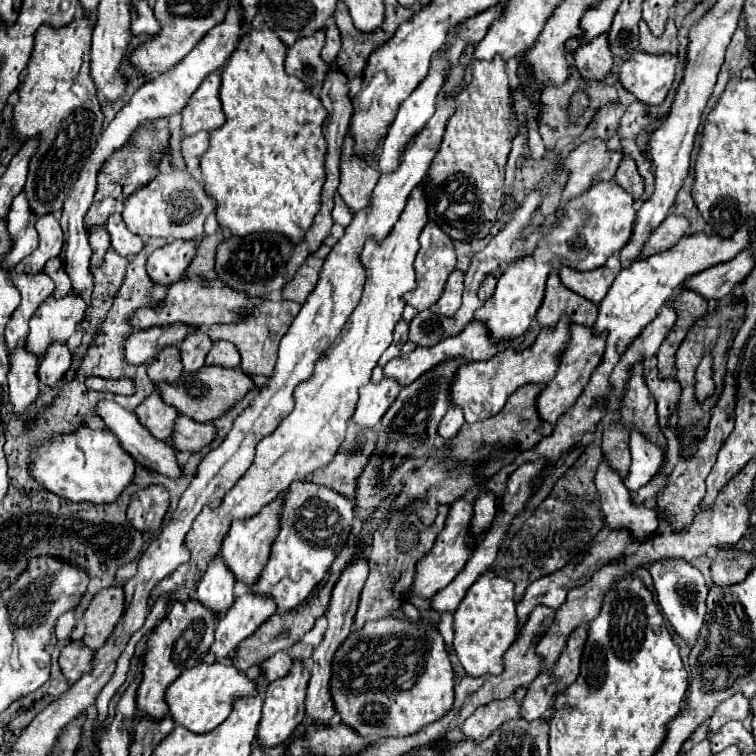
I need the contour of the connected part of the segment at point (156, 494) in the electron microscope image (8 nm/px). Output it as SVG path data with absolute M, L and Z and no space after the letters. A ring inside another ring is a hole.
M161 485L137 491L129 503L127 519L139 533L157 533L169 509L169 493Z

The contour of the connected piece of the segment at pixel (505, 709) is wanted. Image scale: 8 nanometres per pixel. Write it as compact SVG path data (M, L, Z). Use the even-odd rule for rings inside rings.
M517 689L517 693L503 701L491 701L489 705L483 705L477 709L465 723L463 733L467 739L475 739L481 743L487 739L499 725L511 719L521 719L521 701L525 697L525 689Z

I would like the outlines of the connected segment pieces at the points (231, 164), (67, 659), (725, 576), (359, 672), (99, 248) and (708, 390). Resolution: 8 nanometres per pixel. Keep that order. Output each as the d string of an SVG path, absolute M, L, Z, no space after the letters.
M249 31L245 37L241 37L239 47L233 51L229 63L225 65L223 73L221 73L221 103L223 103L223 111L225 111L225 125L211 131L211 143L209 149L205 151L205 155L201 157L201 171L203 171L203 179L205 179L205 191L209 193L209 197L215 201L217 205L217 221L221 227L229 229L231 235L235 237L245 237L249 233L281 233L285 237L289 237L289 241L293 241L297 245L297 241L301 241L301 237L305 237L307 229L313 223L315 213L319 211L319 193L321 187L325 183L325 153L327 153L327 141L323 137L323 121L327 119L327 111L323 109L323 103L319 97L313 95L313 91L297 77L289 77L283 69L285 63L285 51L287 47L281 43L281 39L273 33L273 31Z
M71 641L59 657L59 665L69 683L75 683L81 675L89 673L89 665L93 665L93 649L89 649L83 641Z
M727 547L727 549L721 549L715 561L711 563L711 577L715 585L729 587L745 581L745 577L753 567L755 567L755 557L751 553Z
M385 617L379 621L369 621L361 631L353 631L333 657L331 695L341 721L357 729L357 733L369 741L377 741L381 737L407 737L441 719L453 705L453 687L453 667L445 649L445 641L437 627L423 619L419 623L413 623L407 617Z
M93 227L89 231L89 243L91 243L91 267L99 267L103 263L103 257L107 253L107 249L111 247L111 241L109 241L109 233L105 227Z
M705 353L699 367L697 367L697 375L695 375L695 381L697 381L697 397L703 401L707 395L713 393L715 385L713 385L713 379L711 379L711 365L713 365L713 359Z

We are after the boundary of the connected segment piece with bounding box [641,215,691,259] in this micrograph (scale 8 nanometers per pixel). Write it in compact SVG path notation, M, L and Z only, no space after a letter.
M667 215L667 219L647 239L643 253L641 253L641 259L673 247L687 233L689 227L691 227L691 223L685 215Z

